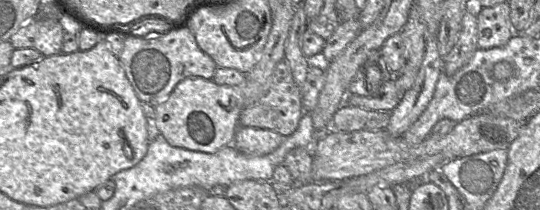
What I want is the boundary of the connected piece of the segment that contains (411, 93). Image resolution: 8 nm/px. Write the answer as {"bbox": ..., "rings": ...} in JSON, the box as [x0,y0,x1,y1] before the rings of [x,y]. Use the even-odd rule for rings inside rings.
{"bbox":[385,36,443,136],"rings":[[[427,36],[423,62],[414,84],[390,112],[389,124],[385,130],[391,136],[402,136],[426,109],[443,72],[443,62],[438,51],[437,36]]]}

